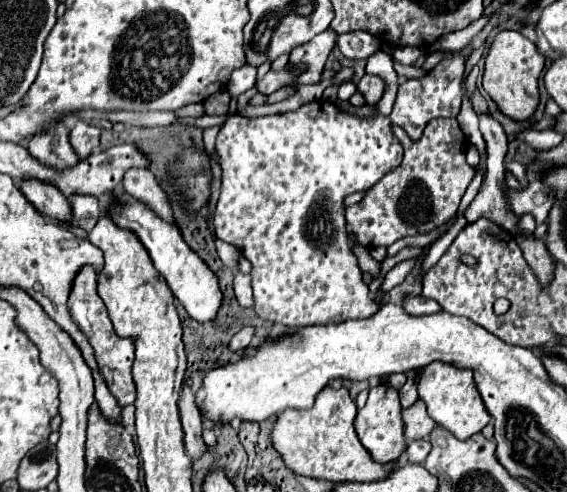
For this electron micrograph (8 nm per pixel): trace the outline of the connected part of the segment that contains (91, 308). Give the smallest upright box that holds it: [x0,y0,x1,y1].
[68,266,136,406]

